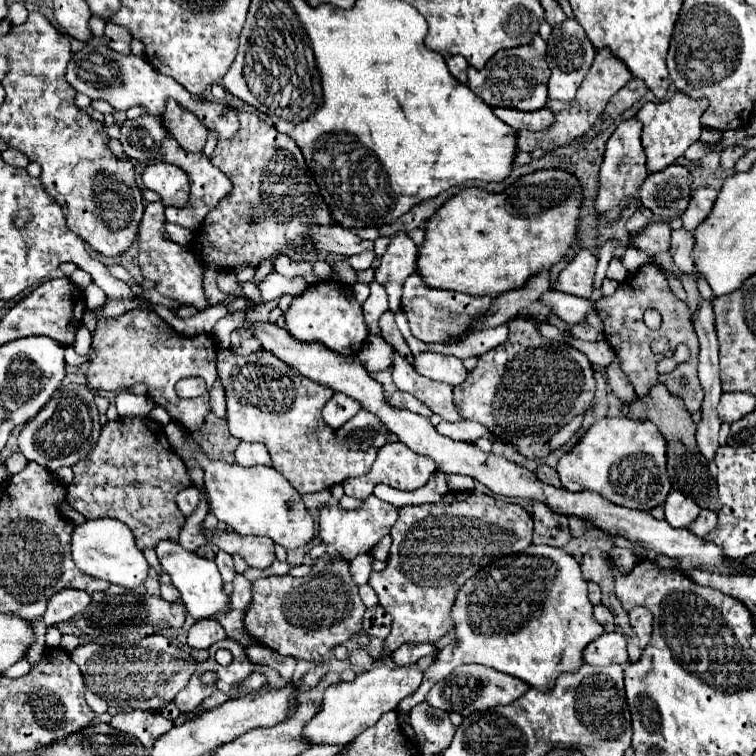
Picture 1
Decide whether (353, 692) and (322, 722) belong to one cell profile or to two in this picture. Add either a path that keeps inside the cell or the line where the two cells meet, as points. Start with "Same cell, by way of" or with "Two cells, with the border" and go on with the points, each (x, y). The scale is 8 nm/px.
Same cell, by way of (338, 706)

